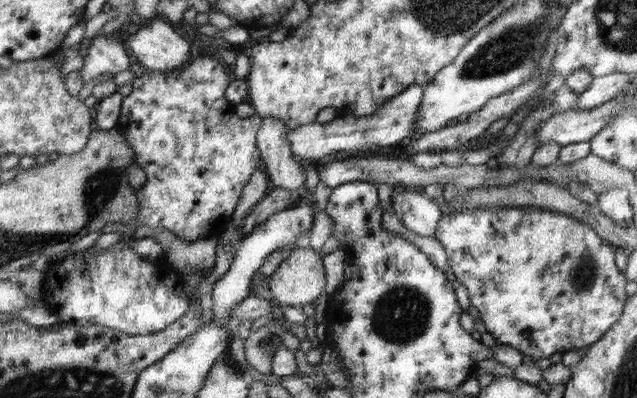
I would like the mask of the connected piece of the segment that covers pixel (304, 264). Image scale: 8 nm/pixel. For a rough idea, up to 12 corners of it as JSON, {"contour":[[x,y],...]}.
{"contour":[[292,250],[269,277],[278,306],[305,306],[325,288],[319,254]]}

